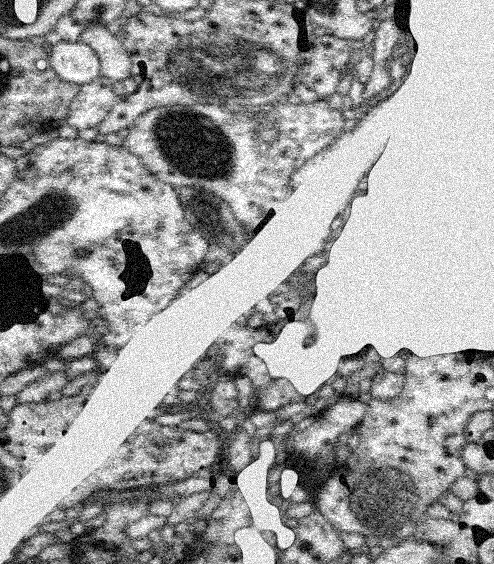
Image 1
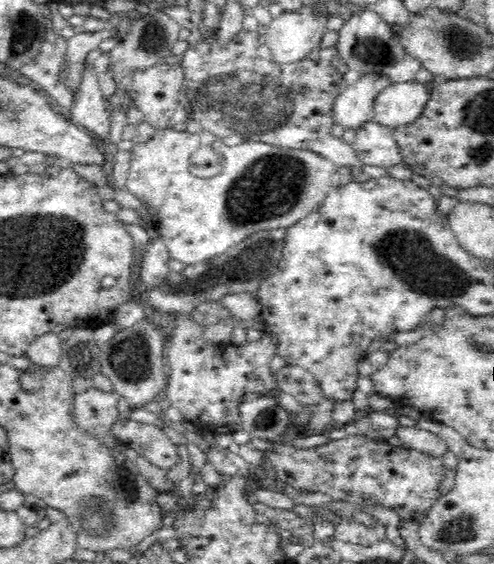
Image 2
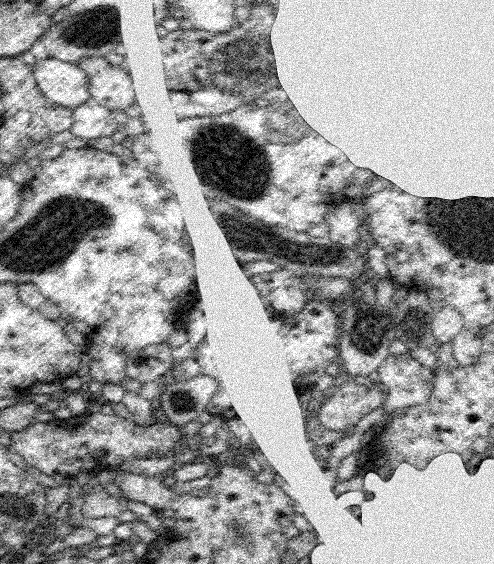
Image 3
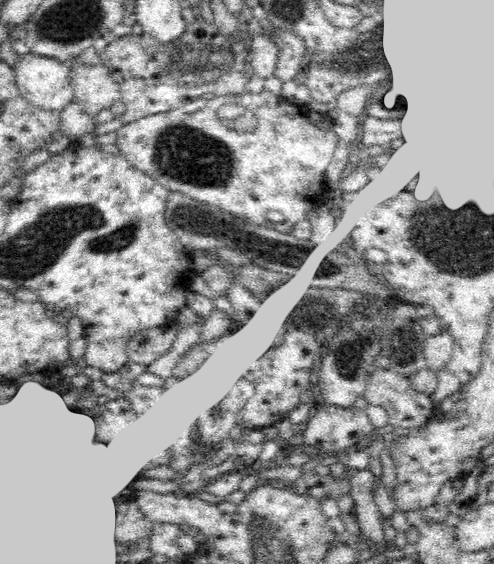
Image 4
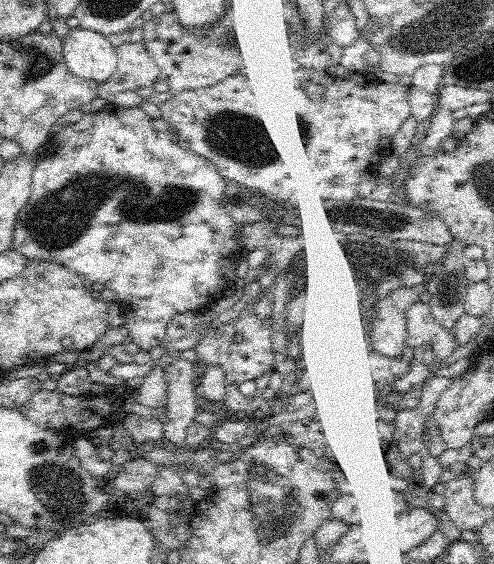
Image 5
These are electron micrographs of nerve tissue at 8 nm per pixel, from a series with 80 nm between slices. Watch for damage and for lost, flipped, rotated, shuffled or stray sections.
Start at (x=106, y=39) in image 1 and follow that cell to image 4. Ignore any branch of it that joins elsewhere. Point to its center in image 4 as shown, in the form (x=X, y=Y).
(x=93, y=90)

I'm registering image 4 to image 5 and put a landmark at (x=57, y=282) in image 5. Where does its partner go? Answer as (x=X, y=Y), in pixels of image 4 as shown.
(x=18, y=310)

